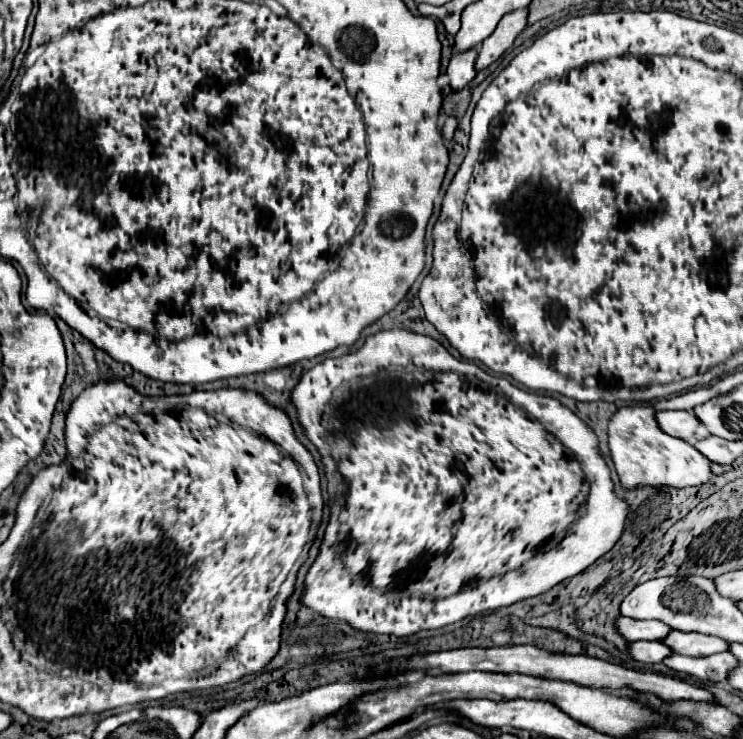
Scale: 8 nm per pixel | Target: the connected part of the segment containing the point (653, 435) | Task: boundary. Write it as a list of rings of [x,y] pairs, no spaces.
[[[621,406],[609,420],[607,428],[609,456],[619,476],[623,490],[635,490],[639,486],[653,488],[687,488],[699,486],[709,480],[709,460],[701,456],[685,440],[663,436],[655,424],[655,410],[649,406]]]

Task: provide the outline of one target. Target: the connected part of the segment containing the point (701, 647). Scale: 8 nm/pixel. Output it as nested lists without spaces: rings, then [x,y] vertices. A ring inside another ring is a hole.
[[[671,630],[663,640],[659,640],[671,652],[675,654],[687,654],[687,656],[709,656],[715,652],[725,652],[727,642],[715,636],[707,636],[701,632],[679,632]]]

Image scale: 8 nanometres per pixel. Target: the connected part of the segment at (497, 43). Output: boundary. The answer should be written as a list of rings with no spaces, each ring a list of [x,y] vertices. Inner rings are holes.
[[[515,10],[507,16],[501,18],[501,22],[497,24],[495,32],[491,36],[487,36],[479,48],[479,56],[475,60],[475,70],[483,70],[489,64],[493,64],[511,44],[513,40],[523,32],[523,28],[527,26],[527,10]]]

